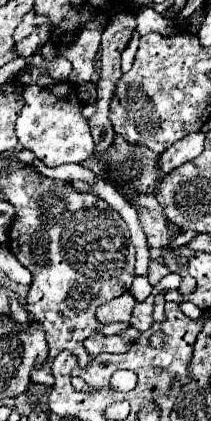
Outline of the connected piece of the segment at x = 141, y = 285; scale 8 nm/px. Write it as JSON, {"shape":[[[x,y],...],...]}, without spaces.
{"shape":[[[137,276],[137,278],[133,280],[131,294],[133,294],[135,302],[145,302],[145,300],[147,300],[147,296],[151,294],[151,290],[153,290],[153,286],[149,284],[149,280],[147,280],[145,276]]]}

